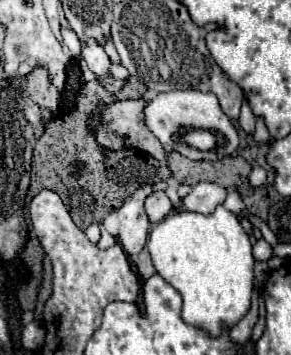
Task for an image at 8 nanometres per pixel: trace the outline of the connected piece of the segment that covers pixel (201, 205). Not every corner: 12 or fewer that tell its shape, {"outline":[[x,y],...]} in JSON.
{"outline":[[197,183],[181,203],[183,211],[209,215],[223,205],[223,185]]}

